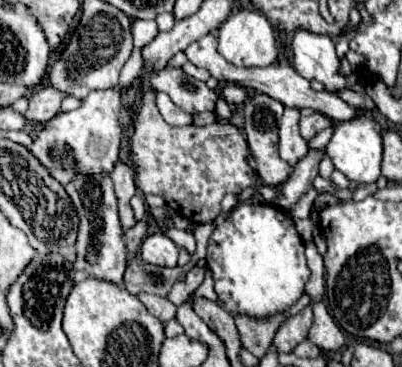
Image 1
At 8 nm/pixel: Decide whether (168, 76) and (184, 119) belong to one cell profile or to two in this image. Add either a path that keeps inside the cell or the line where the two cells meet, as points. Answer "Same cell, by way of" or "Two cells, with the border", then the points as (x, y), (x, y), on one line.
Two cells, with the border (156, 92), (166, 93), (175, 105), (181, 107), (183, 111), (190, 113), (190, 116), (193, 116)

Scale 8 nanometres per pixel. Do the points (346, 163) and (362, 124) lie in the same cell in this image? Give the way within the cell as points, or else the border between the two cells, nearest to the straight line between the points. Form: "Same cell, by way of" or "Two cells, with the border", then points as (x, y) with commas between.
Same cell, by way of (349, 151)

